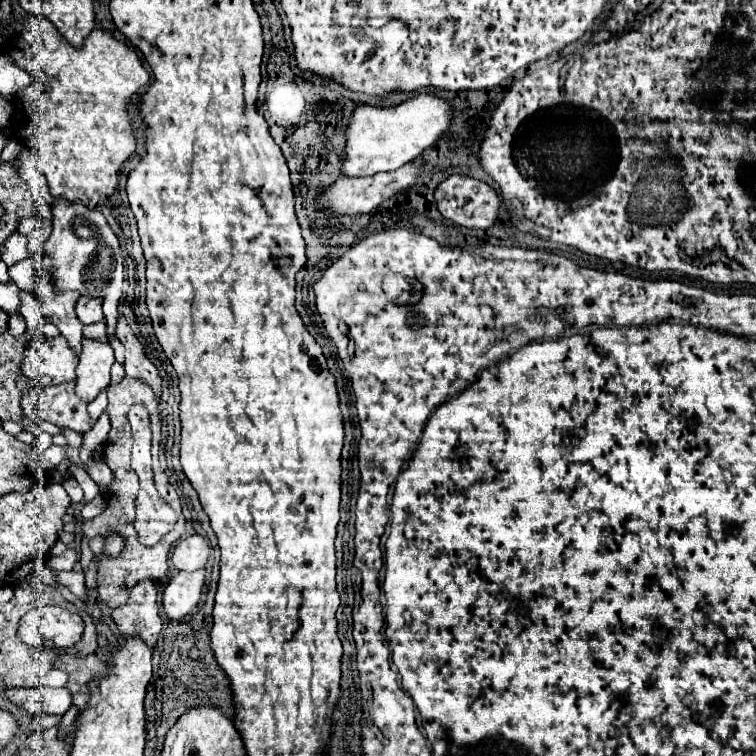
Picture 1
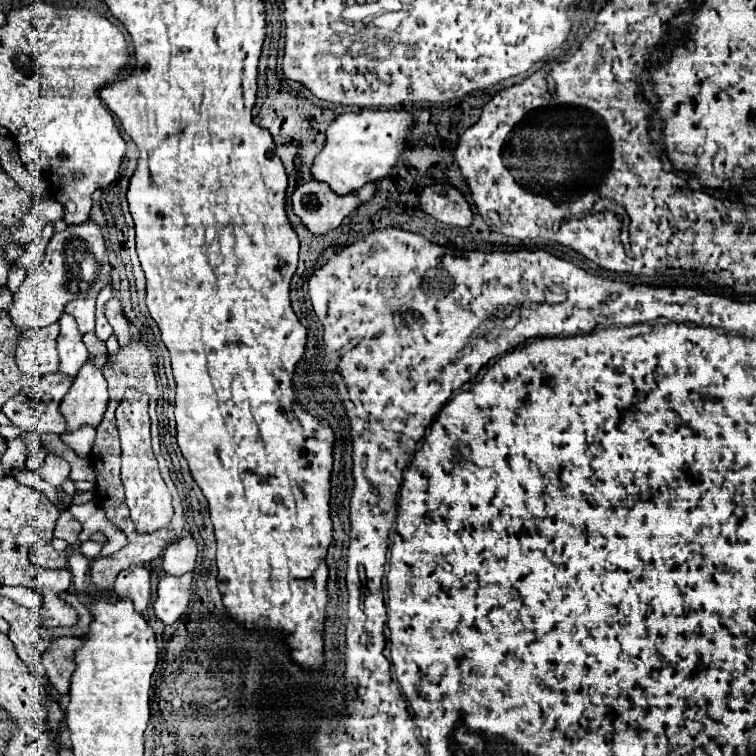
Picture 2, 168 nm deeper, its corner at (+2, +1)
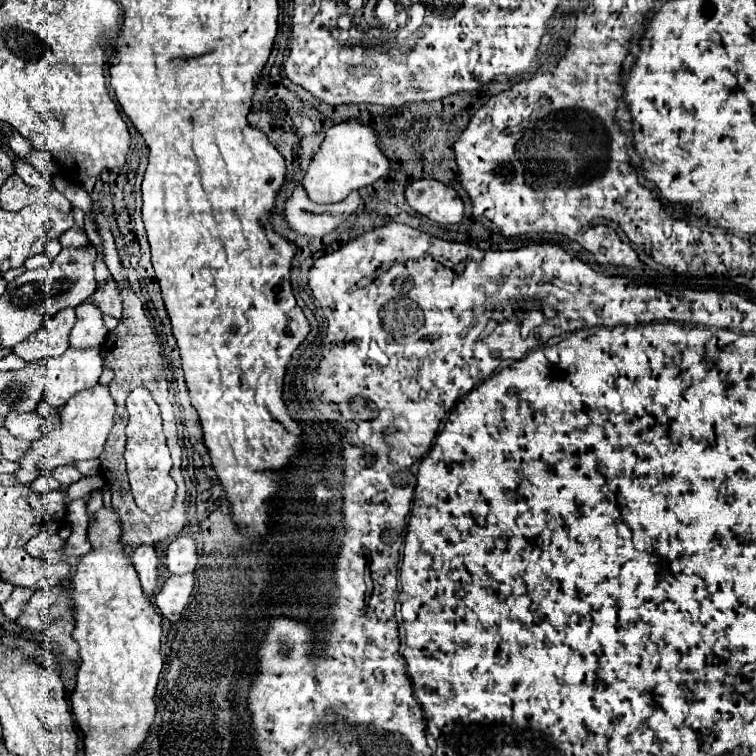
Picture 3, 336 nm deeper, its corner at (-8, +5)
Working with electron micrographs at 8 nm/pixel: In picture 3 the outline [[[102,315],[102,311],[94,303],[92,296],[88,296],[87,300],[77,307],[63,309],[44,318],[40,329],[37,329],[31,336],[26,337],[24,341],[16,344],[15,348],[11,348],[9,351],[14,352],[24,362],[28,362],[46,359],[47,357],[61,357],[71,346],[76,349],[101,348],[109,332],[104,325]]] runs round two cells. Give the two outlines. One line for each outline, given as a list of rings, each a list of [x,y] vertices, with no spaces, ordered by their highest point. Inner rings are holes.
[[[92,296],[75,307],[76,323],[70,333],[69,342],[73,348],[101,348],[109,330],[104,325],[102,311]]]
[[[75,308],[63,309],[44,318],[40,329],[9,351],[24,362],[61,357],[71,347],[69,338],[75,323]]]

